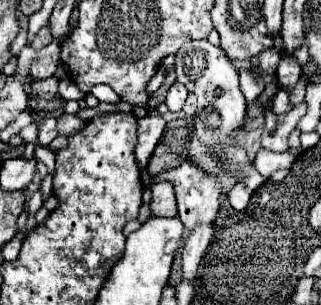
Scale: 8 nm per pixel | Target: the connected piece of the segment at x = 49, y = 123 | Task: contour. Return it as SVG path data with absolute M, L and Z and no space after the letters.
M30 112L32 120L38 122L38 140L42 146L48 146L58 134L56 134L56 120L54 118L40 118L36 112Z

